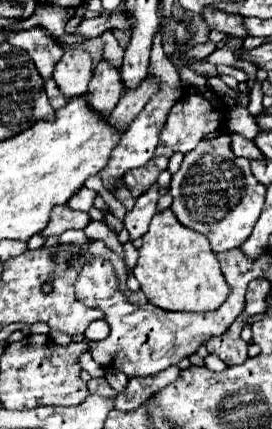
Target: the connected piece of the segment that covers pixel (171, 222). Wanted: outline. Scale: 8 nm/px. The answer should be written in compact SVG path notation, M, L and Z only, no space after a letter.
M163 210L153 216L147 234L143 236L133 276L139 280L147 300L165 310L207 312L219 308L229 296L229 286L221 274L209 240L199 232L177 224L177 216L173 216L171 210Z

